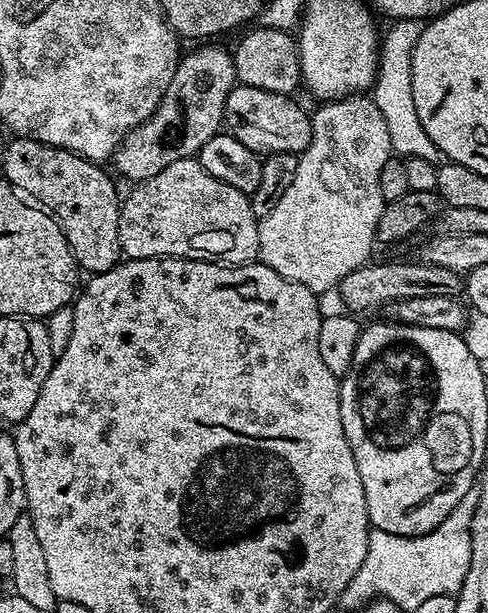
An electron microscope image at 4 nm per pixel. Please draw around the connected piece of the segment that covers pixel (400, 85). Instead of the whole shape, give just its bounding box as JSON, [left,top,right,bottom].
[373,20,444,166]

